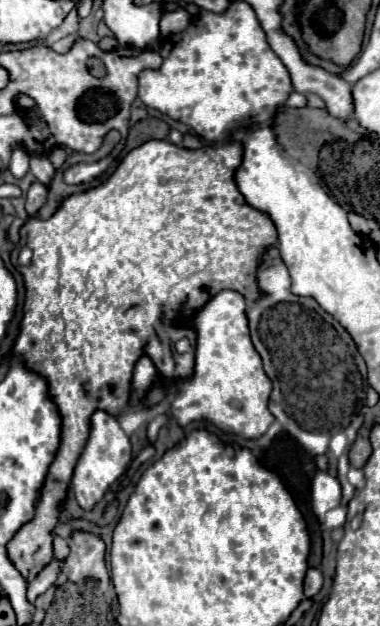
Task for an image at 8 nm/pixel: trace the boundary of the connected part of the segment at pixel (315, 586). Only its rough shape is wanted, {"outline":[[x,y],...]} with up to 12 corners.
{"outline":[[311,567],[305,575],[305,597],[323,587],[323,573]]}

